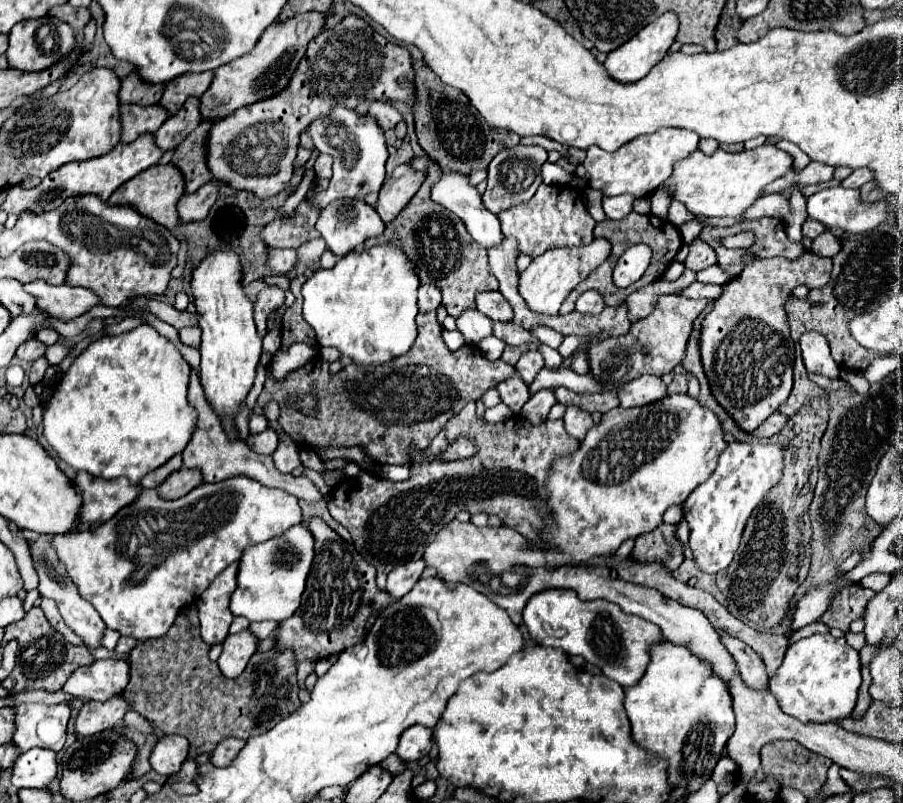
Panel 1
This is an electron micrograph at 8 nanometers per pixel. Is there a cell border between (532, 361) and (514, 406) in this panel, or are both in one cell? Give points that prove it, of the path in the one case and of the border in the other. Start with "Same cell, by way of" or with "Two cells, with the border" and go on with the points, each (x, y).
Two cells, with the border (516, 372), (519, 373), (519, 376), (522, 376), (522, 379), (526, 382), (526, 385), (529, 386)

